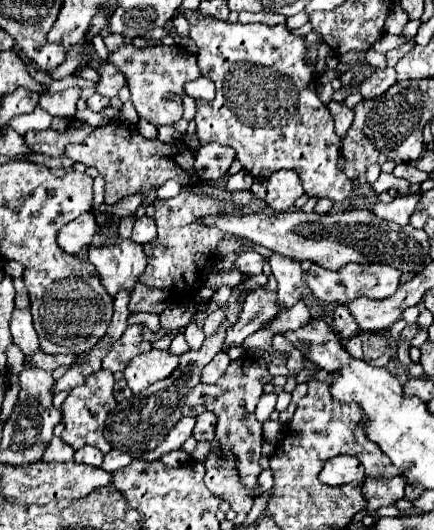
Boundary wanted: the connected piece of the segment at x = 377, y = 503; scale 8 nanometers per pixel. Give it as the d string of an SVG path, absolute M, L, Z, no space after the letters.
M397 476L393 480L365 480L361 494L367 500L367 512L375 512L383 506L393 506L405 494L405 478Z

